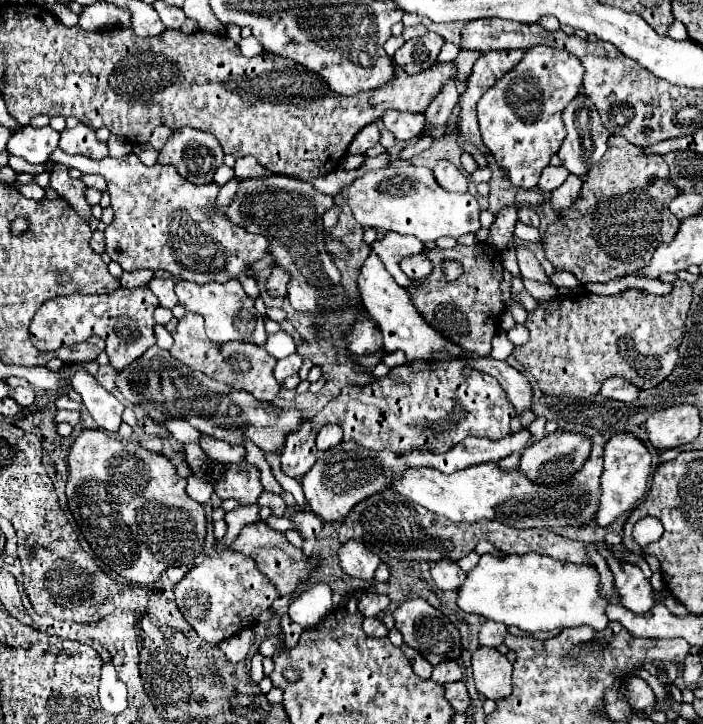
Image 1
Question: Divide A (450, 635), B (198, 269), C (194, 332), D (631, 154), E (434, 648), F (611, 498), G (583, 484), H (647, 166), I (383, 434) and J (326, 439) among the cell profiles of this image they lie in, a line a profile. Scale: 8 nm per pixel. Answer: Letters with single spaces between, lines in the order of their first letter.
A E
B
C
D H
F
G
I
J

